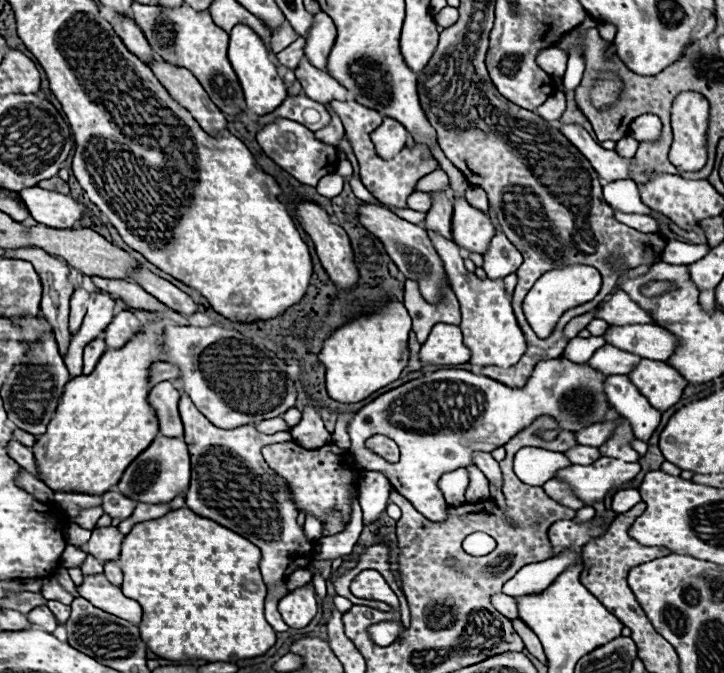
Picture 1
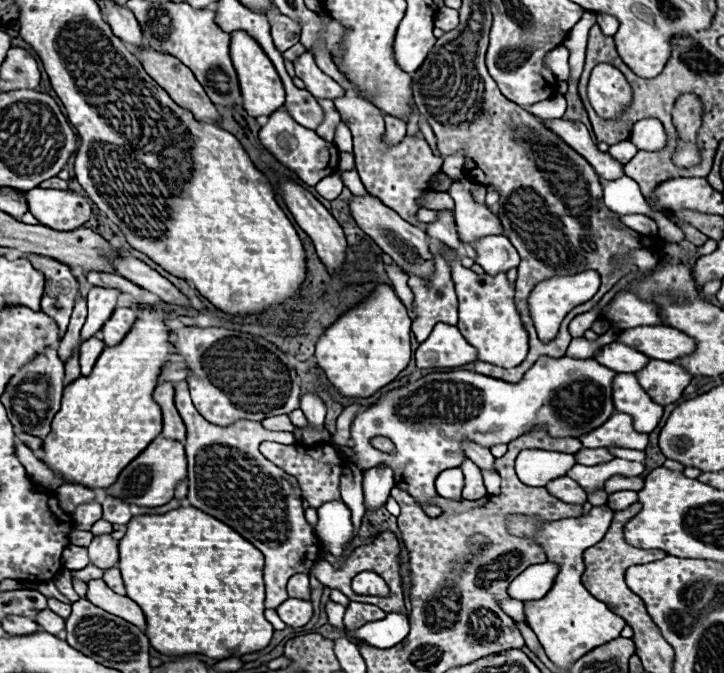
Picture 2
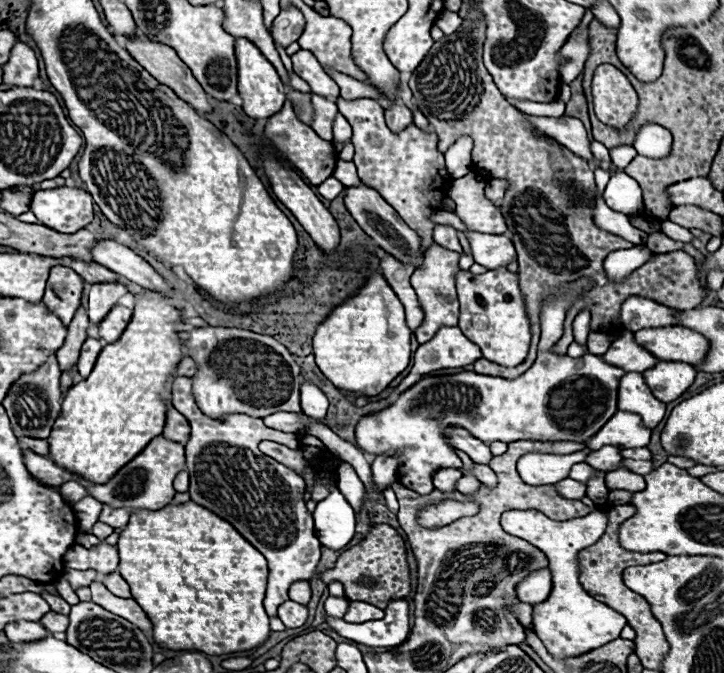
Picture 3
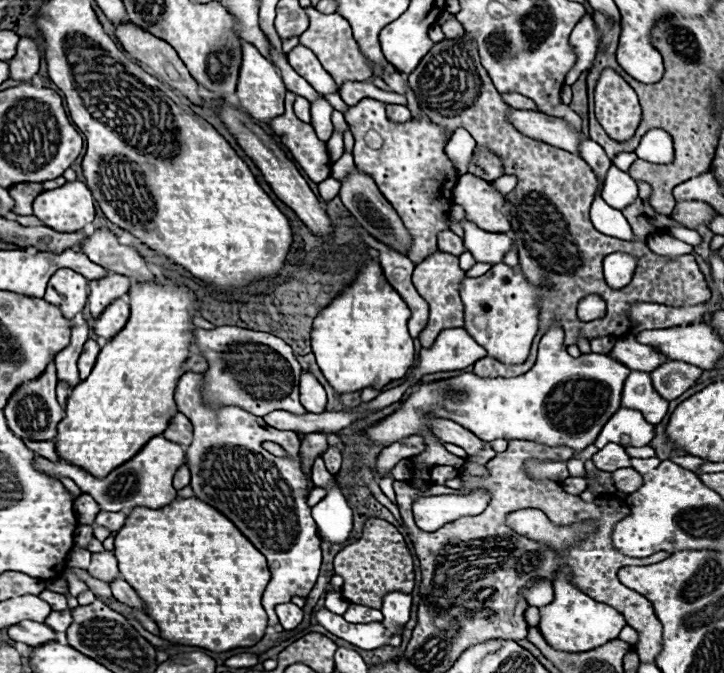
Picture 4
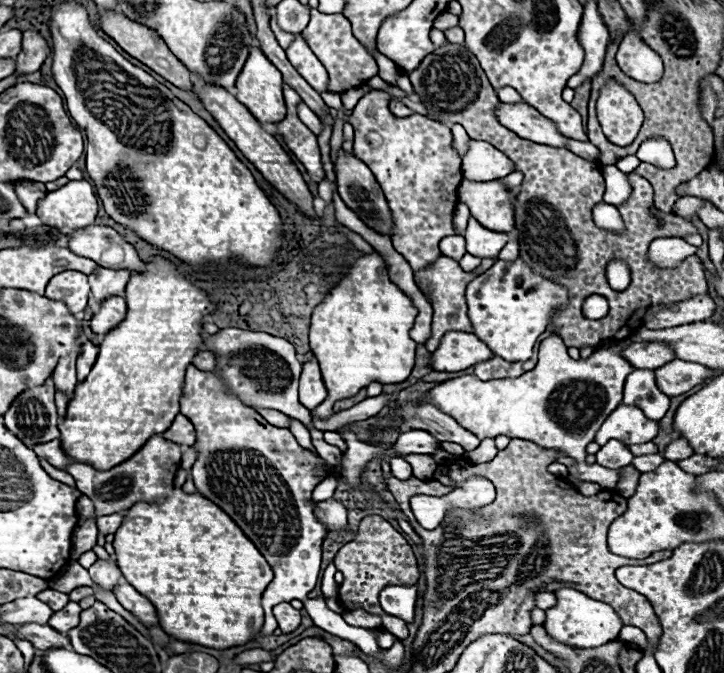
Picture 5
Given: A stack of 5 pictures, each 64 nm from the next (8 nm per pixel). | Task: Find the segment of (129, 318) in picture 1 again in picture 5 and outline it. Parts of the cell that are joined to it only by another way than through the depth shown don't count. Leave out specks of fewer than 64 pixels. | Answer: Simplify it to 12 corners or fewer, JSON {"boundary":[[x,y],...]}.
{"boundary":[[110,296],[88,322],[92,332],[106,334],[126,316],[122,296]]}

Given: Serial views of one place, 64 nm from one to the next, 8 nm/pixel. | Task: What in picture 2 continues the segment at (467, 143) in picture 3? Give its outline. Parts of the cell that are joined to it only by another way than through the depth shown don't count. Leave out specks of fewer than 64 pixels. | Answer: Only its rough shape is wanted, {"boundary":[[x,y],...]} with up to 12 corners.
{"boundary":[[462,152],[444,158],[442,170],[452,180],[464,176]]}

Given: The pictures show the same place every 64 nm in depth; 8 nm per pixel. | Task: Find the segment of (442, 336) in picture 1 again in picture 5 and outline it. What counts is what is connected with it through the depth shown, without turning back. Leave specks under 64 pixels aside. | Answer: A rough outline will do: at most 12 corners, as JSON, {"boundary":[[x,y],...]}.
{"boundary":[[448,332],[430,366],[460,372],[492,350],[478,336]]}

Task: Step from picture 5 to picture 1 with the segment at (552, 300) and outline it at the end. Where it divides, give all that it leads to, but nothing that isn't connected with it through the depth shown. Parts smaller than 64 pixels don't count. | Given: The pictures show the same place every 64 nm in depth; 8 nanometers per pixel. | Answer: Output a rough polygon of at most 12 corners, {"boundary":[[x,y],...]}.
{"boundary":[[428,236],[460,300],[470,364],[512,368],[524,334],[504,280],[464,268],[458,246]]}

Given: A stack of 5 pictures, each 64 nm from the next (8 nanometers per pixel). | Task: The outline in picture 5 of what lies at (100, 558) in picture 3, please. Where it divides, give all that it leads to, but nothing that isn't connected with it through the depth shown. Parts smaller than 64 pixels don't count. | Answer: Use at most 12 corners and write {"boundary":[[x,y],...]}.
{"boundary":[[98,560],[88,568],[102,590],[116,590],[122,574],[116,564]]}

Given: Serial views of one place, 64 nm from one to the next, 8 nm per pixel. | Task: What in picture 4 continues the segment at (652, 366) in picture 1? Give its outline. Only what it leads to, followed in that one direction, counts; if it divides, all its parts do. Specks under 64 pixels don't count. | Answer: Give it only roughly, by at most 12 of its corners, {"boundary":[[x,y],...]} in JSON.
{"boundary":[[670,360],[650,378],[666,400],[692,388],[704,370]]}

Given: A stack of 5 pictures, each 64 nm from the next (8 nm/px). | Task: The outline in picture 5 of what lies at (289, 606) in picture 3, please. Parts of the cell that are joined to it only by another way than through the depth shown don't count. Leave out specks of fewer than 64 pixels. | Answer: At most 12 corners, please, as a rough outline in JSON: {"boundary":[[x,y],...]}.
{"boundary":[[288,602],[274,606],[278,628],[284,634],[300,626],[300,612]]}

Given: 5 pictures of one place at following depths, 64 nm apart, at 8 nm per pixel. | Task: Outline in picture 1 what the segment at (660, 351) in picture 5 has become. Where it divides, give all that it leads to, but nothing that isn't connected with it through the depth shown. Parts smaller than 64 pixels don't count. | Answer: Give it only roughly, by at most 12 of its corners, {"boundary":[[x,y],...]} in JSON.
{"boundary":[[612,344],[588,364],[606,374],[630,372],[642,358]]}

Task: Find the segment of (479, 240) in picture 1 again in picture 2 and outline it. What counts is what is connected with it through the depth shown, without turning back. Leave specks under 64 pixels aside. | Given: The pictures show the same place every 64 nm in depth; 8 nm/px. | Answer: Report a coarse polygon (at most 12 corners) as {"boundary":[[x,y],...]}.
{"boundary":[[452,182],[460,240],[474,244],[482,236],[502,234],[500,218],[474,200],[478,184]]}

